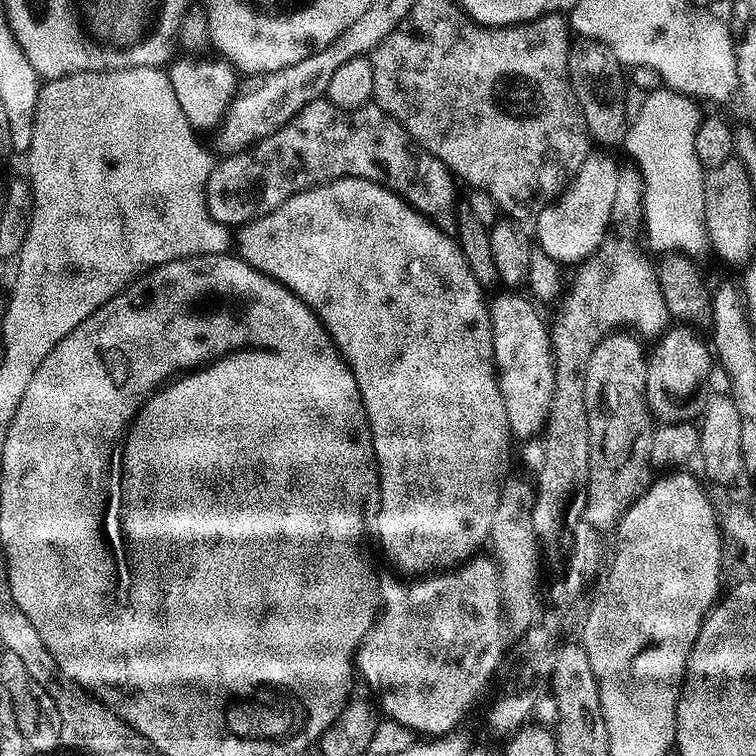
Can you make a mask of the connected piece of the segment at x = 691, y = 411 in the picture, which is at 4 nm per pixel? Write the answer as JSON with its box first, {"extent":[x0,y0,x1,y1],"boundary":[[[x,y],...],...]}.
{"extent":[646,326,714,421],"boundary":[[[692,326],[669,327],[655,341],[656,349],[651,349],[648,357],[646,374],[646,390],[648,407],[653,417],[662,417],[665,421],[691,421],[699,417],[702,412],[701,397],[696,397],[700,387],[708,380],[712,368],[714,372],[714,352],[709,341],[704,340],[695,332]]]}

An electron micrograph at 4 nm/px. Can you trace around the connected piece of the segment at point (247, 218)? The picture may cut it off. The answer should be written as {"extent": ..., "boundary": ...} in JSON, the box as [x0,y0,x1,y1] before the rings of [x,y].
{"extent":[206,98,458,233],"boundary":[[[327,98],[312,100],[302,106],[278,130],[274,130],[268,136],[261,136],[251,148],[225,155],[223,159],[221,164],[219,161],[213,167],[208,179],[206,202],[210,218],[214,218],[214,222],[229,230],[245,226],[252,220],[270,214],[294,194],[342,178],[362,178],[382,186],[400,196],[415,212],[420,212],[443,232],[451,233],[456,226],[454,207],[458,198],[455,198],[452,186],[452,173],[441,160],[434,158],[434,154],[430,154],[421,144],[416,143],[414,138],[410,138],[404,127],[394,118],[390,118],[390,114],[386,114],[374,102],[363,104],[354,110],[342,110],[331,104]]]}

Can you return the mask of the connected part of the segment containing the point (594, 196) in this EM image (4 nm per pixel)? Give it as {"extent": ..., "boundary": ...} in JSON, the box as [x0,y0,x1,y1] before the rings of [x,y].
{"extent":[534,150,621,266],"boundary":[[[604,150],[589,151],[580,169],[569,180],[567,188],[551,204],[536,213],[534,240],[539,251],[556,260],[561,266],[579,266],[596,253],[600,243],[609,235],[608,224],[613,223],[614,194],[618,191],[621,171],[621,165],[616,165],[612,154]]]}

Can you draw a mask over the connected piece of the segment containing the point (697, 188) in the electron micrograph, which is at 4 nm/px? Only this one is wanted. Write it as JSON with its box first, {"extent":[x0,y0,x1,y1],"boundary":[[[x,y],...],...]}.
{"extent":[622,86,708,257],"boundary":[[[663,86],[657,92],[647,93],[641,100],[644,101],[641,102],[640,109],[637,112],[635,109],[634,115],[631,117],[628,136],[624,139],[622,148],[623,151],[628,151],[629,158],[636,163],[634,168],[640,177],[642,185],[642,221],[644,220],[644,228],[648,231],[648,244],[656,251],[656,254],[662,254],[667,250],[675,250],[684,253],[686,256],[699,257],[699,252],[703,250],[704,246],[706,248],[708,244],[708,231],[704,228],[704,174],[706,170],[698,162],[698,150],[694,150],[694,134],[698,132],[698,126],[702,119],[701,105],[693,97],[684,96],[680,92],[673,92],[672,89]]]}

